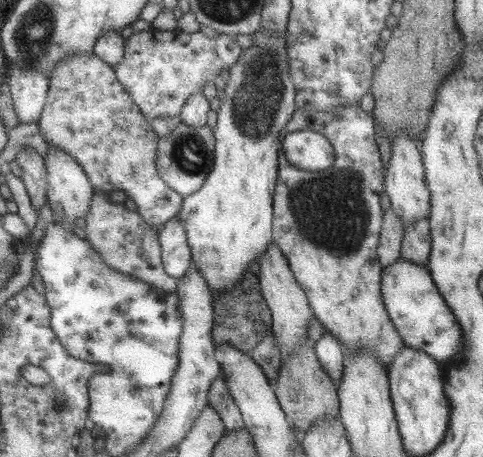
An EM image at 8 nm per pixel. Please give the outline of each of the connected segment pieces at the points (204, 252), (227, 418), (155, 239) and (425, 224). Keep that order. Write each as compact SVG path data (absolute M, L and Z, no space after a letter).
M260 28L253 36L254 45L251 48L242 51L237 63L229 70L230 80L225 87L225 98L221 102L220 110L218 111L217 125L213 130L215 136L215 155L214 164L211 171L208 173L206 180L200 187L200 190L194 192L190 196L183 197L183 203L177 218L182 219L179 223L184 227L187 232L188 245L191 251L191 261L196 265L197 271L204 276L206 284L209 286L213 298L216 299L221 292L234 288L245 277L245 274L250 269L250 264L257 261L261 256L268 251L270 244L273 244L273 196L275 193L275 186L277 183L279 166L278 163L282 161L282 134L283 128L290 122L296 112L296 89L292 84L292 79L289 75L289 62L287 61L286 51L286 29L282 33L272 33L266 29Z
M218 376L208 392L208 404L219 414L228 430L245 427L243 416L222 376Z
M94 190L93 202L85 216L86 240L102 255L107 265L120 272L135 276L137 279L153 284L166 292L177 292L178 279L165 271L161 259L158 232L136 211L126 209L124 204L108 199L103 190Z
M428 216L405 227L401 245L401 258L414 264L429 264L431 228Z

